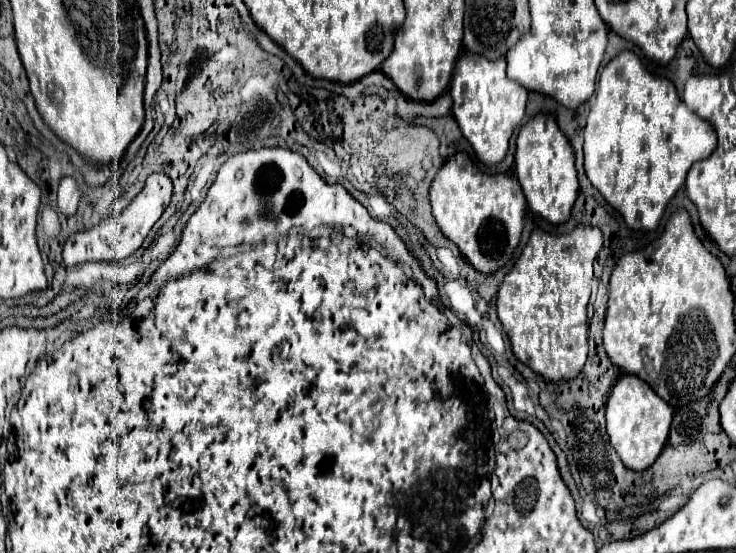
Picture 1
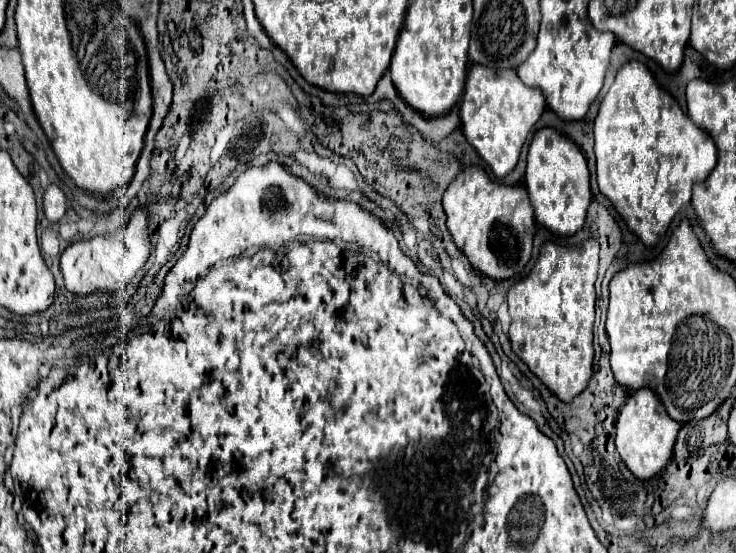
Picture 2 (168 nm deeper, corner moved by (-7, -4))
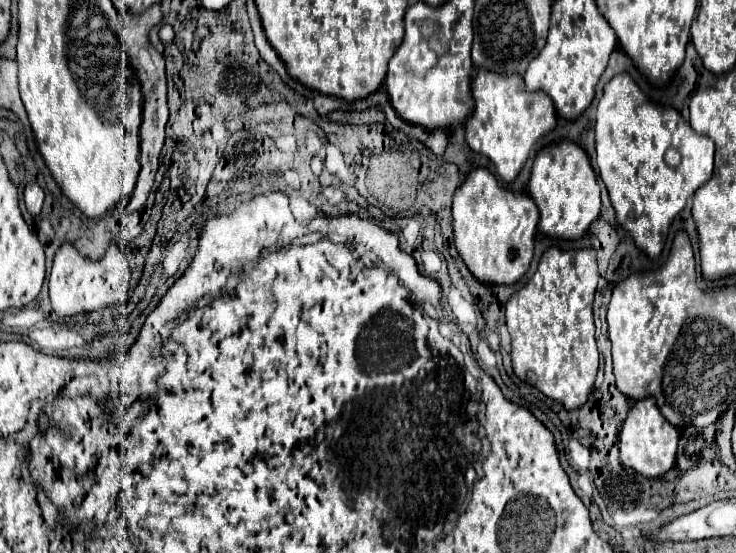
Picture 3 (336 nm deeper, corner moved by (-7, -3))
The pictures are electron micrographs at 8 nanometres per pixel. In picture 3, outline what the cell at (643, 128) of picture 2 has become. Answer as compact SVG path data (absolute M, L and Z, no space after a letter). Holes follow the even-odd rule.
M619 73L605 85L597 107L595 147L599 177L607 187L619 225L631 233L639 249L657 257L671 221L713 173L715 149L711 139L691 131L677 109L653 103L629 73ZM669 147L675 147L681 155L675 167L665 161Z

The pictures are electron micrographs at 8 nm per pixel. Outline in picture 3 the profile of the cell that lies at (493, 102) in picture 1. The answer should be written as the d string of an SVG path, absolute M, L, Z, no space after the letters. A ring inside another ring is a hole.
M477 69L471 81L473 111L465 119L465 139L469 147L489 157L503 181L513 181L525 165L533 145L555 127L555 107L545 91L527 91L521 75L495 75Z

